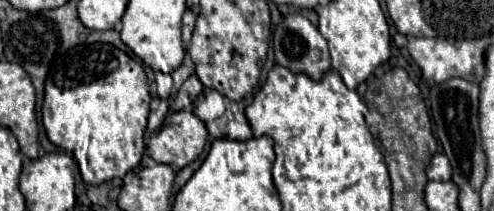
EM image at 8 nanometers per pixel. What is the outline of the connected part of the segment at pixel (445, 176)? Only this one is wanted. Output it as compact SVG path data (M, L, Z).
M435 153L427 167L429 181L451 181L451 165L443 153Z

